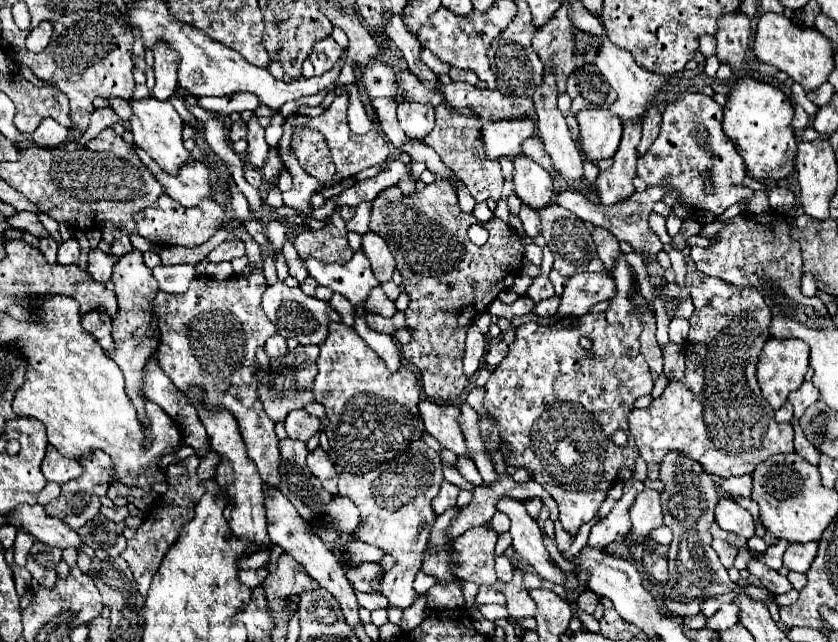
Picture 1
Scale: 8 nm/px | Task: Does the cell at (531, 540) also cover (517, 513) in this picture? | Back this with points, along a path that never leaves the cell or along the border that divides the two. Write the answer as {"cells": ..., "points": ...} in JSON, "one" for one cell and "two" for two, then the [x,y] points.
{"cells":"one","points":[[527,527]]}

